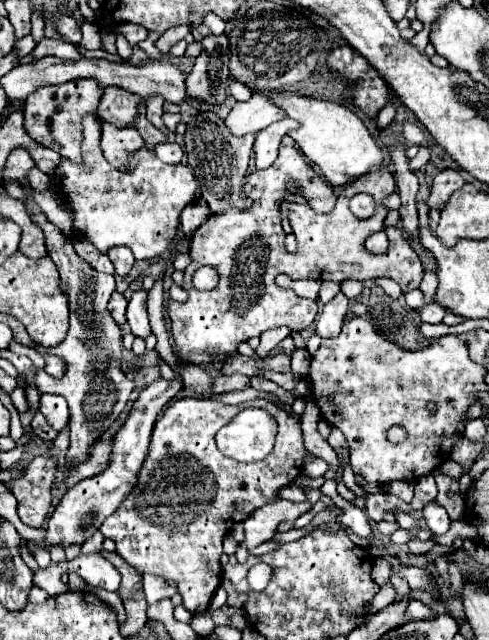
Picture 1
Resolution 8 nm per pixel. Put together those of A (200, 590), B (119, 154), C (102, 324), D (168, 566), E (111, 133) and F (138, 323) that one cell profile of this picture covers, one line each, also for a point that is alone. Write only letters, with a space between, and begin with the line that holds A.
A D
B E
C
F

